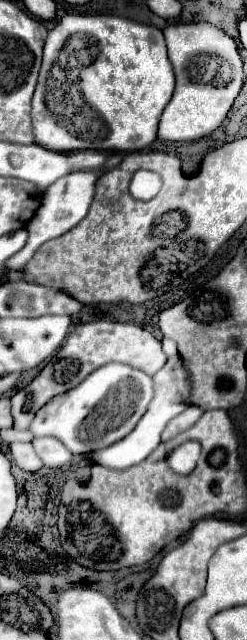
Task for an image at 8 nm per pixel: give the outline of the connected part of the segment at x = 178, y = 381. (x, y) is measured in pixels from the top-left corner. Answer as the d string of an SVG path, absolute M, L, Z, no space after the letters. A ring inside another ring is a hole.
M174 355L172 359L166 361L166 365L152 377L154 379L154 397L152 397L152 403L148 405L148 411L144 413L144 417L140 419L140 423L132 429L132 433L128 433L124 439L116 441L114 445L106 447L106 449L100 449L100 451L92 451L88 457L92 463L98 461L98 465L102 467L108 467L108 469L116 469L116 471L122 471L122 469L128 469L128 467L134 467L136 463L144 461L160 443L160 433L162 429L166 427L166 423L180 415L190 403L188 403L188 397L190 397L190 383L188 383L188 375L182 367L182 359L178 355Z

